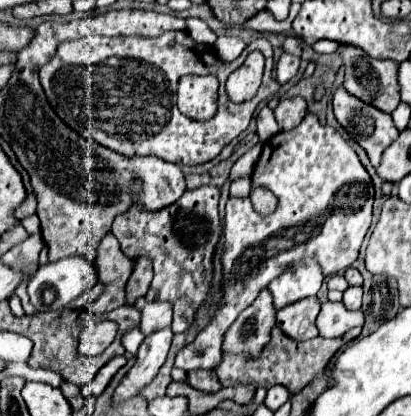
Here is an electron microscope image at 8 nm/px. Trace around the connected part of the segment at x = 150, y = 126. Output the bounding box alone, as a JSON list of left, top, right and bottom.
[41,31,281,165]

